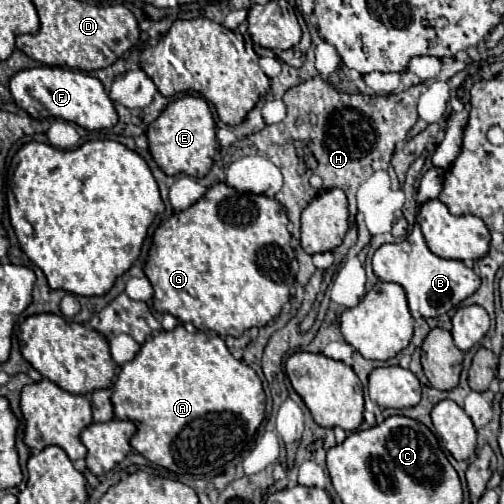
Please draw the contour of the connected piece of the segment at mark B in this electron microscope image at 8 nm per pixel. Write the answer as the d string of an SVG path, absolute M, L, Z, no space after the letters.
M418 223L402 242L382 244L374 252L372 268L374 268L374 274L378 276L378 280L400 284L406 292L410 310L420 314L422 318L436 318L436 316L446 314L448 310L456 308L462 300L472 296L480 286L480 278L464 262L444 260L430 252Z

